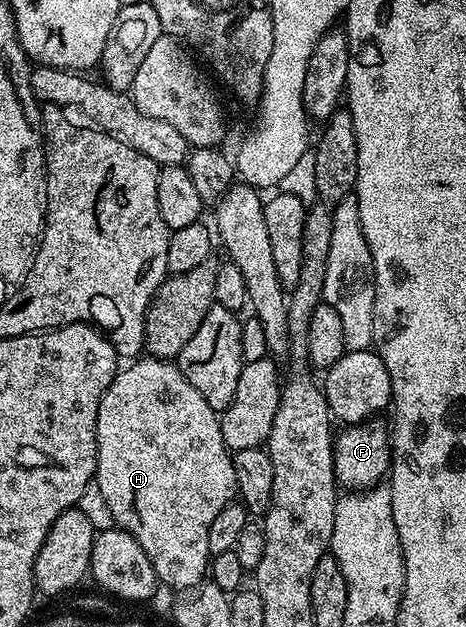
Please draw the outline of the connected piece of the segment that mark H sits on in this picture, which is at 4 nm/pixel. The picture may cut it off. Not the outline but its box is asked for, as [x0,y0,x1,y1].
[95,357,237,593]

